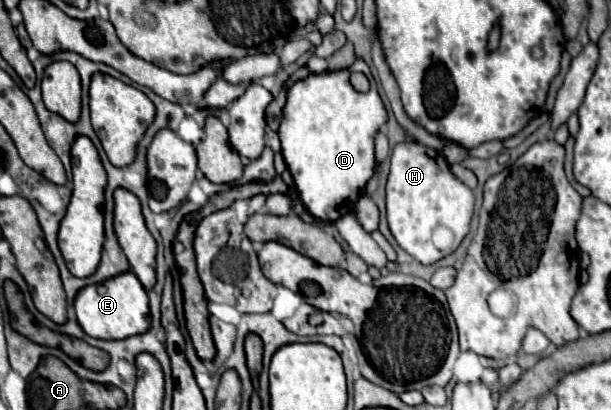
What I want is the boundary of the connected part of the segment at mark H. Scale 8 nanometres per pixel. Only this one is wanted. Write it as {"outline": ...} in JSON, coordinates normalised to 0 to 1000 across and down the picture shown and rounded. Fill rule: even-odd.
{"outline":[[[661,344],[651,349],[642,368],[638,427],[632,446],[632,510],[635,551],[648,593],[691,646],[707,646],[736,622],[766,573],[776,520],[776,476],[756,441],[740,427],[730,383],[720,368],[700,363],[691,349]],[[717,549],[736,554],[743,568],[743,593],[733,612],[717,607],[707,588],[707,568]]]}

